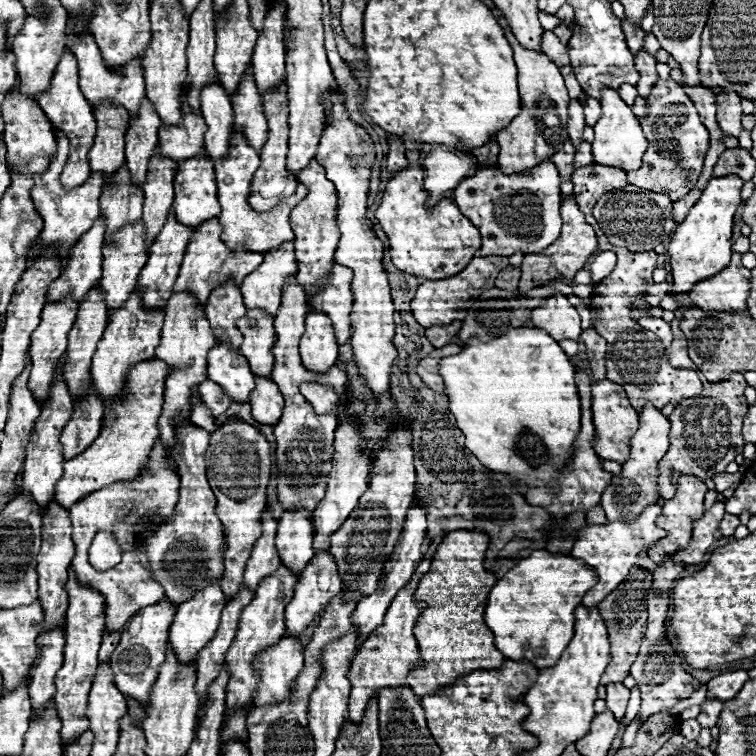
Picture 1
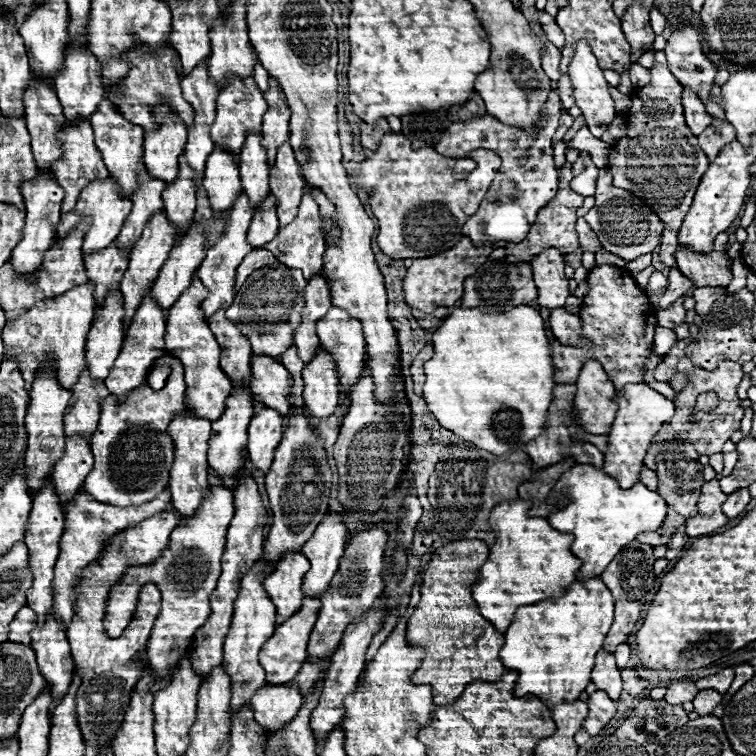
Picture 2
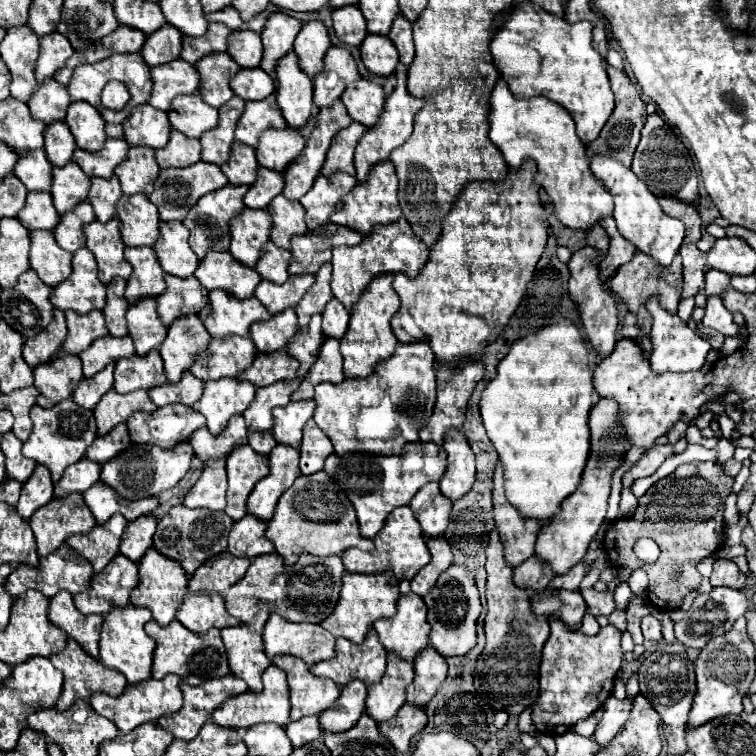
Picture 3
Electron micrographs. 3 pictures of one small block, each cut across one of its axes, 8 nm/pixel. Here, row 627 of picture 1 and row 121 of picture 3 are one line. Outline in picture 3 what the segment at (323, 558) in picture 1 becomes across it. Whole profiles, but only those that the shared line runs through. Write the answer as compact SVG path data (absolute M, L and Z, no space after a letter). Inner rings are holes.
M290 52L284 60L280 60L276 74L278 74L276 94L278 94L278 104L282 110L282 116L290 128L300 130L312 114L314 84L298 68L294 52Z

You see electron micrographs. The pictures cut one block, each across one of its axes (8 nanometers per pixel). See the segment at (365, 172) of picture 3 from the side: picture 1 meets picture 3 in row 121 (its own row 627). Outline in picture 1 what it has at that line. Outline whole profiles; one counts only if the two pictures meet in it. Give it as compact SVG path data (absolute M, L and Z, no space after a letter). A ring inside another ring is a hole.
M436 538L426 556L422 558L420 566L416 568L412 580L396 594L392 606L388 608L386 616L384 616L384 624L380 628L376 628L368 640L362 644L362 648L356 652L356 656L352 658L350 662L350 672L348 672L348 680L352 682L352 694L350 694L350 708L348 708L348 720L352 724L358 724L364 716L364 710L368 706L368 700L374 698L380 690L384 688L400 688L406 684L406 678L408 674L418 668L422 664L420 660L420 654L418 654L418 644L416 644L416 638L412 634L412 628L420 616L420 612L426 608L426 604L418 604L414 602L414 590L420 582L420 578L430 570L430 564L432 564L432 558L434 558L434 552L436 552L436 546L442 542L442 538Z

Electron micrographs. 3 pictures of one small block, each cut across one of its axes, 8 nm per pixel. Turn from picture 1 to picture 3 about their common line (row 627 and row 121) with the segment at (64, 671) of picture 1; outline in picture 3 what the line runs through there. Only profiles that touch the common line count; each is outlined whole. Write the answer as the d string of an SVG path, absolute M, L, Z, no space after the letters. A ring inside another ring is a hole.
M72 102L68 108L66 124L70 126L78 148L96 152L96 148L102 148L106 142L106 122L100 116L96 108L92 108L88 102Z

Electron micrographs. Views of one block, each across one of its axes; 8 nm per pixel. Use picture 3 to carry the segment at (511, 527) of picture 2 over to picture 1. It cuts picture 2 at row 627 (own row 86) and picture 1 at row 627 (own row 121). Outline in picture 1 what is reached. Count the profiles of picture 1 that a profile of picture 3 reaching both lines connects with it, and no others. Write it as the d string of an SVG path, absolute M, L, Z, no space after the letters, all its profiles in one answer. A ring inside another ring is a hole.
M532 550L500 578L492 588L484 620L496 636L496 648L510 660L528 660L536 668L554 666L574 632L574 608L584 592L596 584L596 570L582 560L548 550Z

